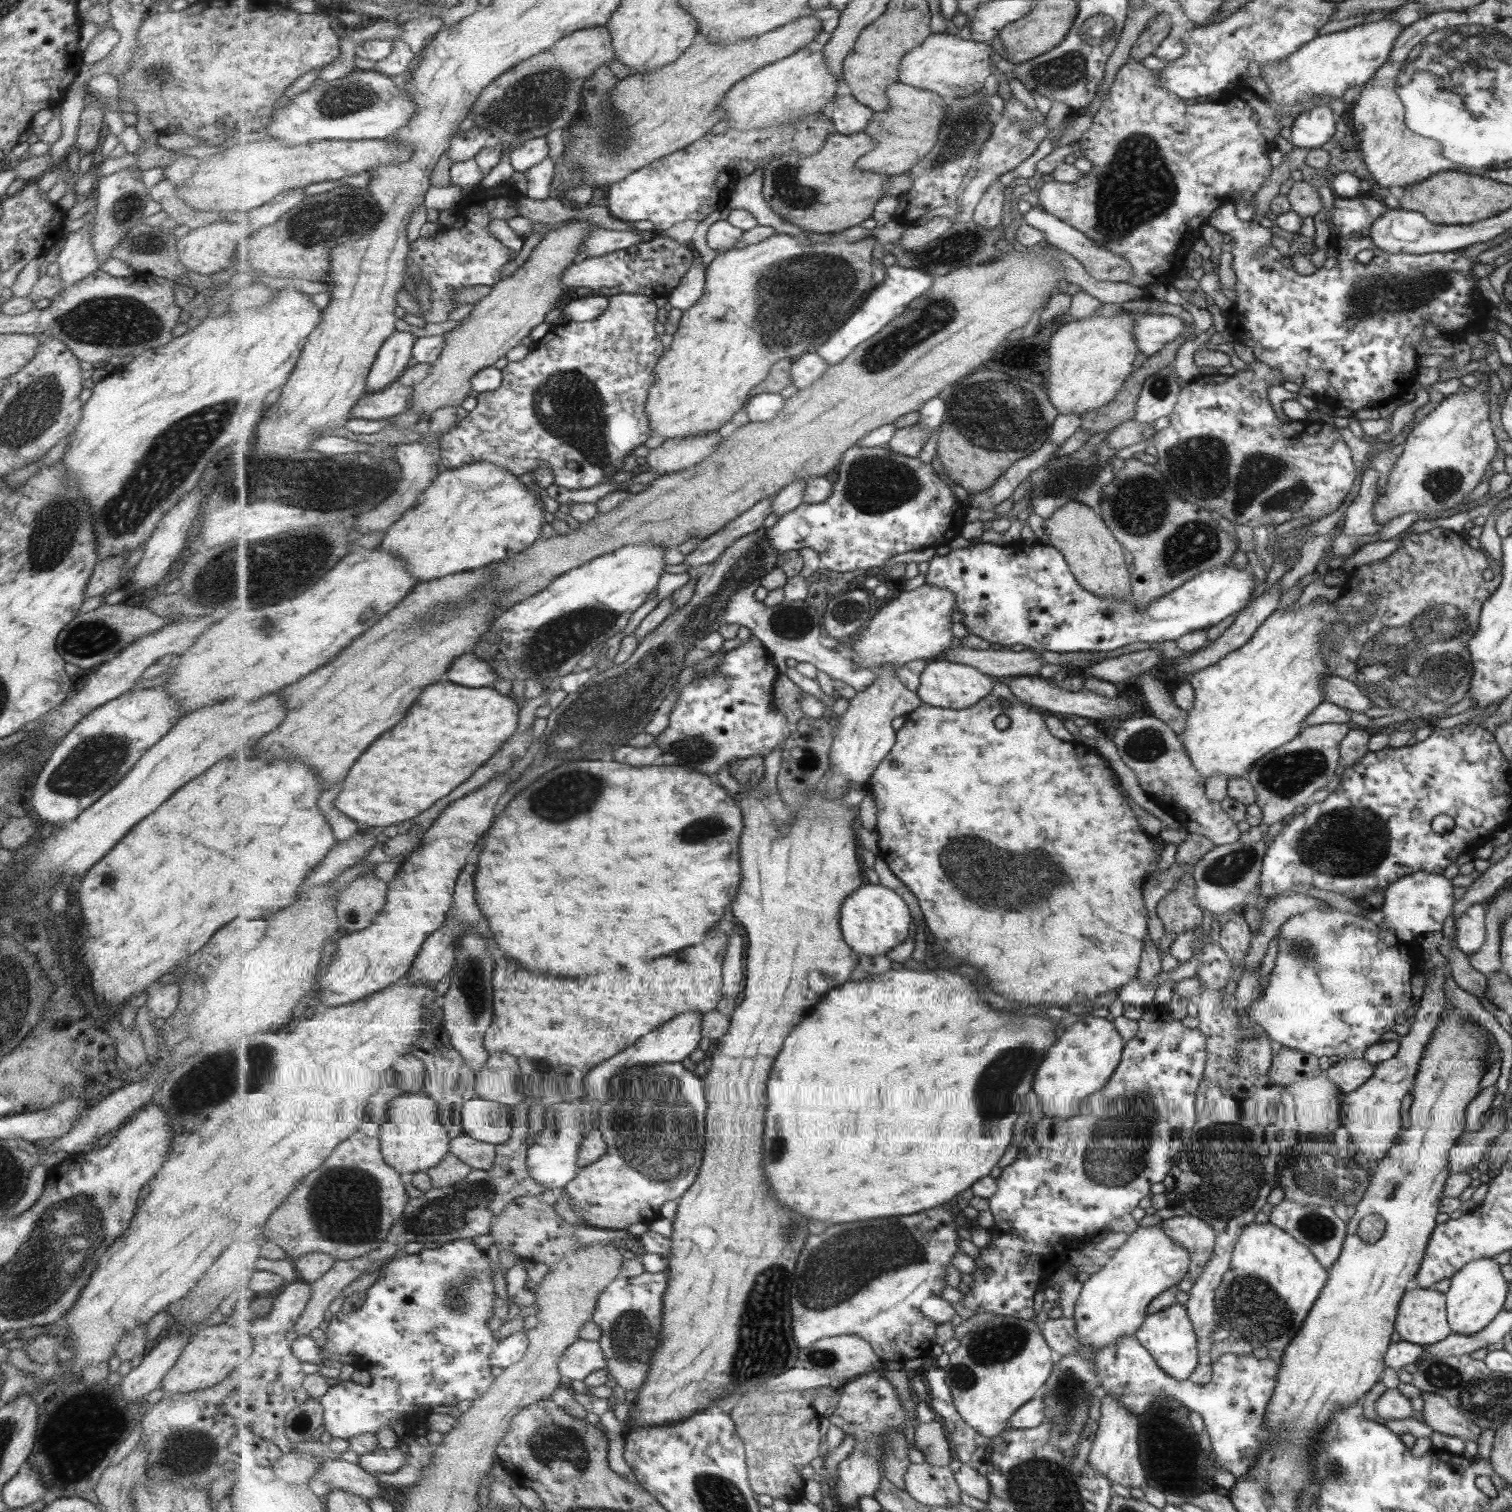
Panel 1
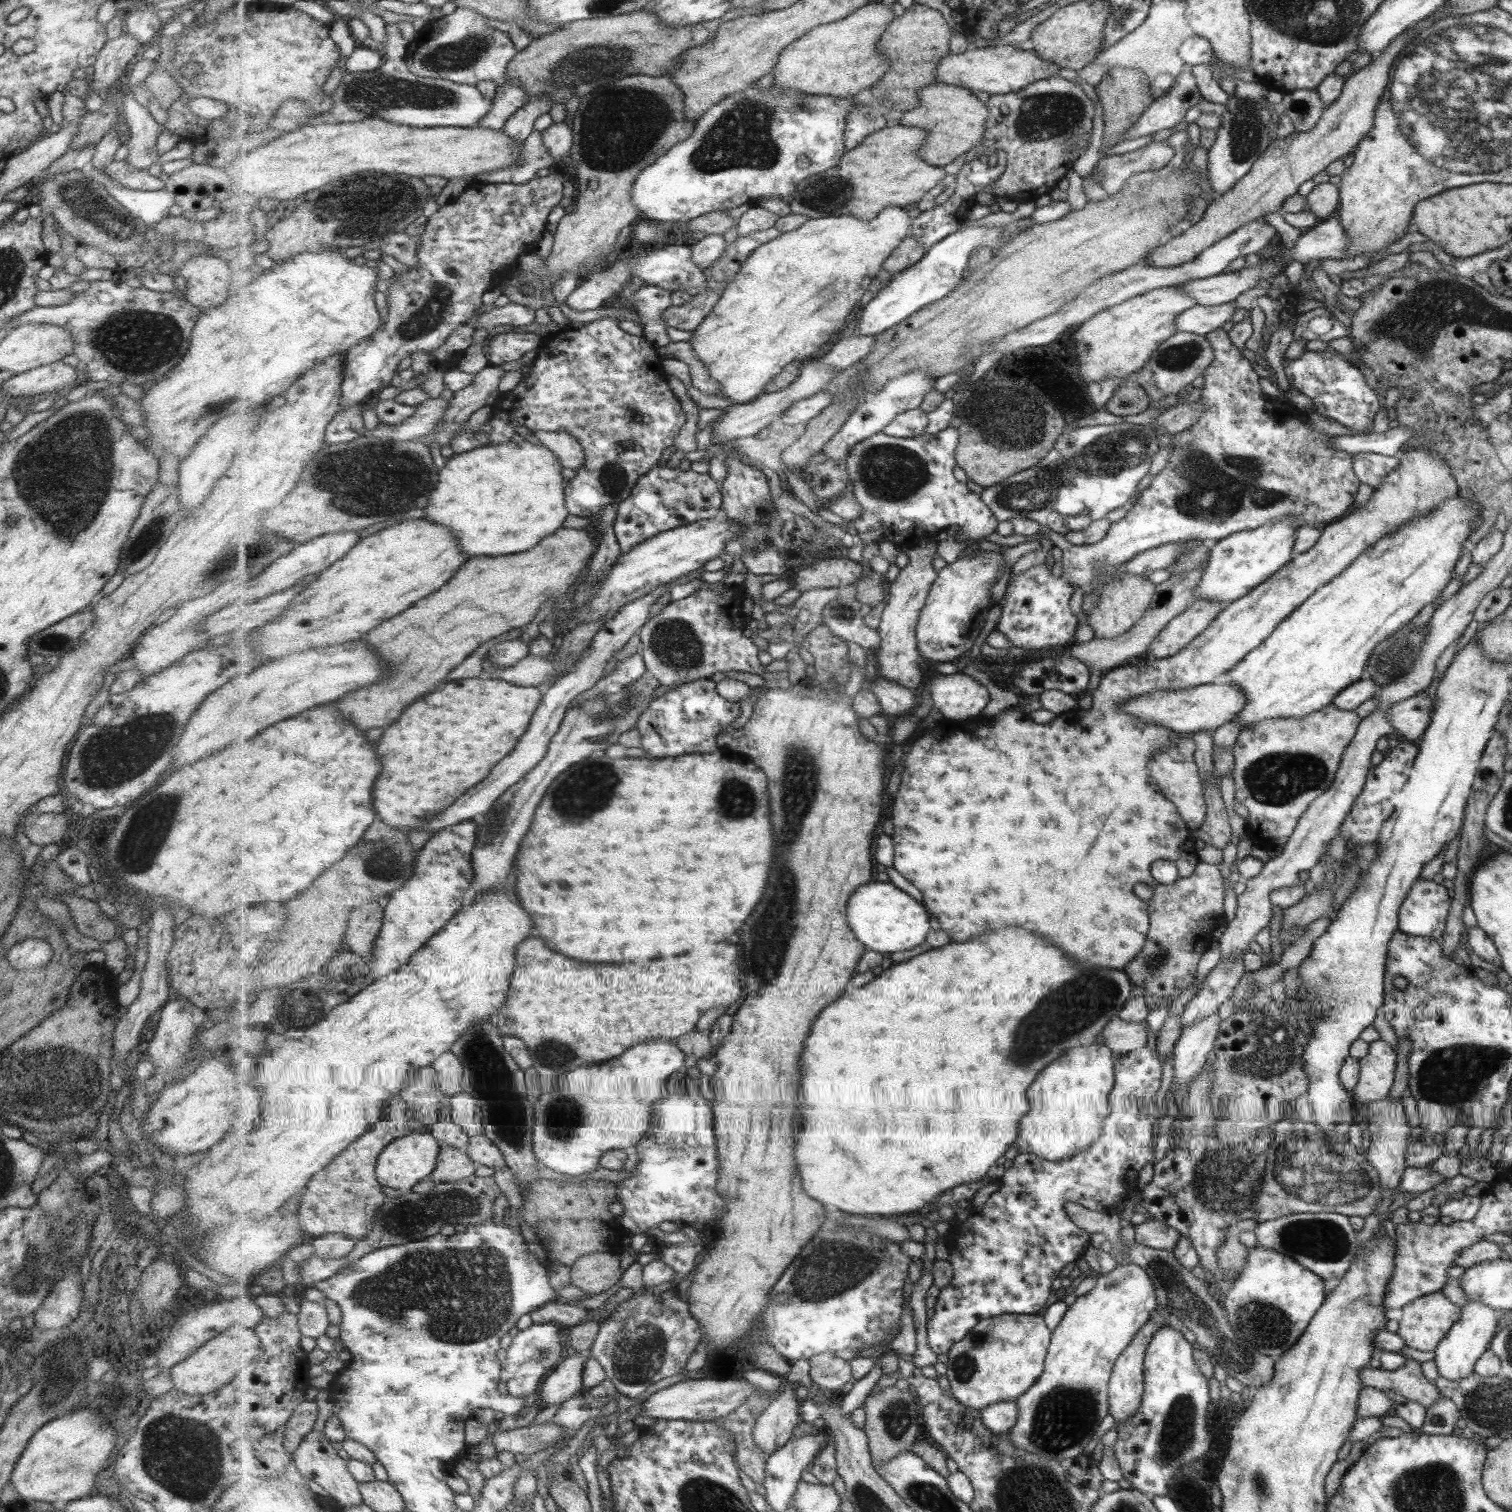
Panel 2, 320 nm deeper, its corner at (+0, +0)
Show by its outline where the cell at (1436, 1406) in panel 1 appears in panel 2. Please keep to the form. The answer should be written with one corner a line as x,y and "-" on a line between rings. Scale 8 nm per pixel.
1407,1358
1401,1368
1395,1371
1383,1371
1373,1365
1361,1368
1359,1375
1361,1386
1383,1392
1394,1392
1420,1404
1425,1410
1440,1398
1439,1390
1422,1373
1420,1364
1414,1359

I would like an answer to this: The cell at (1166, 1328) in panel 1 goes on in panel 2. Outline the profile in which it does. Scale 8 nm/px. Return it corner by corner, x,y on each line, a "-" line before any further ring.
1164,1325
1152,1337
1148,1350
1144,1354
1144,1391
1139,1410
1128,1416
1123,1423
1113,1426
1117,1440
1113,1442
1113,1456
1122,1472
1122,1478
1131,1484
1131,1489
1138,1490
1148,1497
1167,1495
1167,1482
1171,1476
1185,1464
1207,1454
1211,1436
1207,1430
1207,1379
1196,1368
1194,1350
1183,1339
1182,1331
1175,1331

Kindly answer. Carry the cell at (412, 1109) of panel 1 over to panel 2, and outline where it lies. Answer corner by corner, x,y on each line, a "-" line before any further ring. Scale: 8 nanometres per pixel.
414,1132
394,1140
379,1155
376,1175
383,1186
389,1186
402,1192
414,1190
422,1180
427,1179
437,1168
442,1144
429,1132

